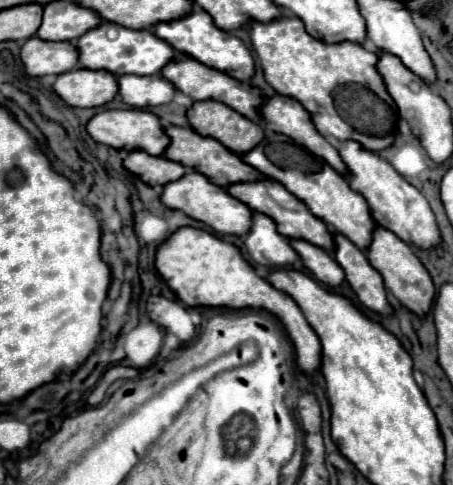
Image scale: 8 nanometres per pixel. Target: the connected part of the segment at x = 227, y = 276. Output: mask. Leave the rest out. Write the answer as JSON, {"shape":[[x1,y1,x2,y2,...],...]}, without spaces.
{"shape":[[178,228,156,250,154,258,158,274,166,280,170,290,184,306,226,306,226,308,264,308,278,316,288,330,298,354,298,366,312,374,320,366,320,340,306,322,298,304,284,292,270,286,264,278,256,276,254,268,242,258,240,250,230,242,198,228]]}

